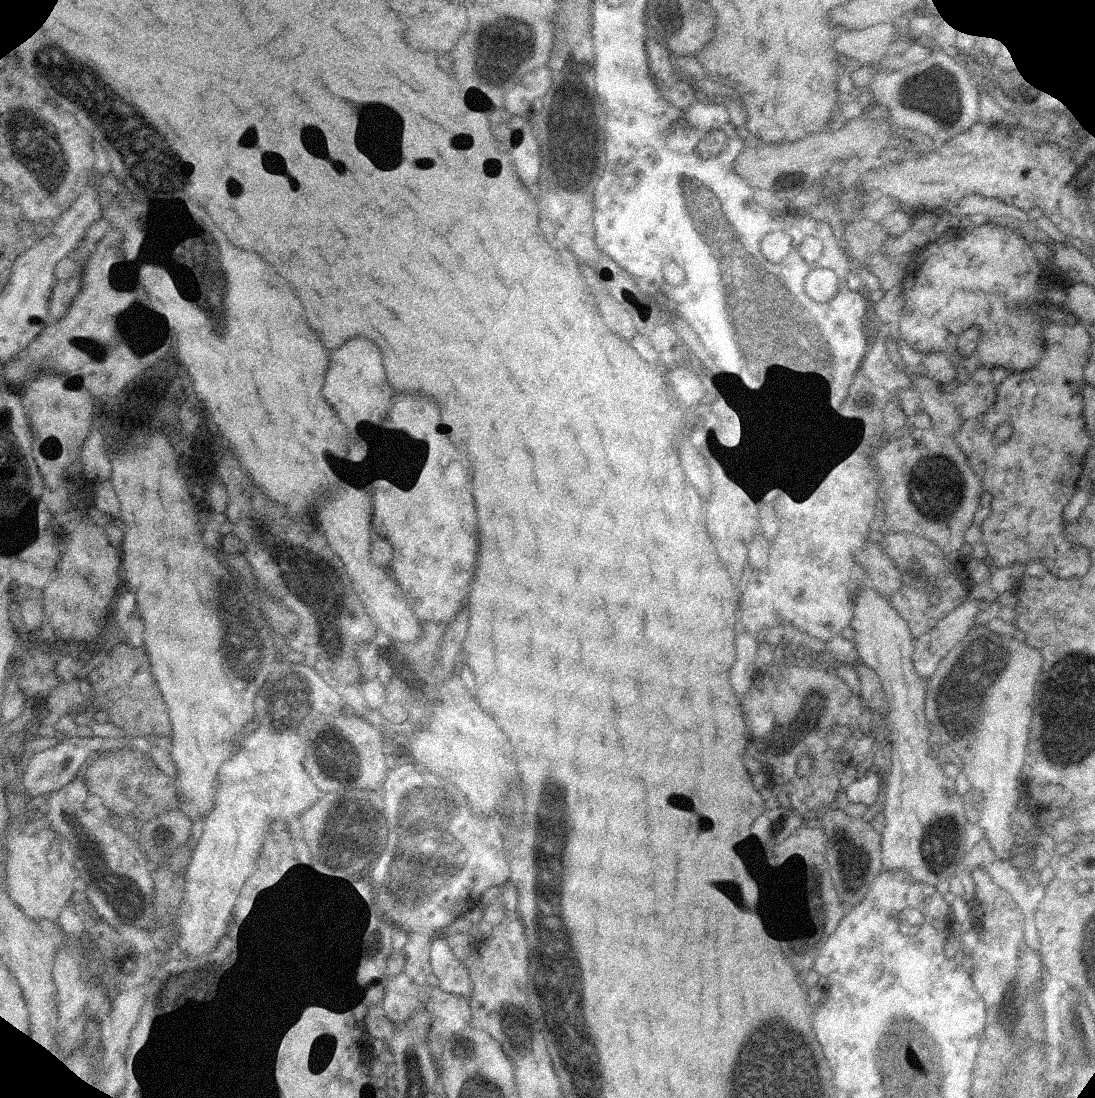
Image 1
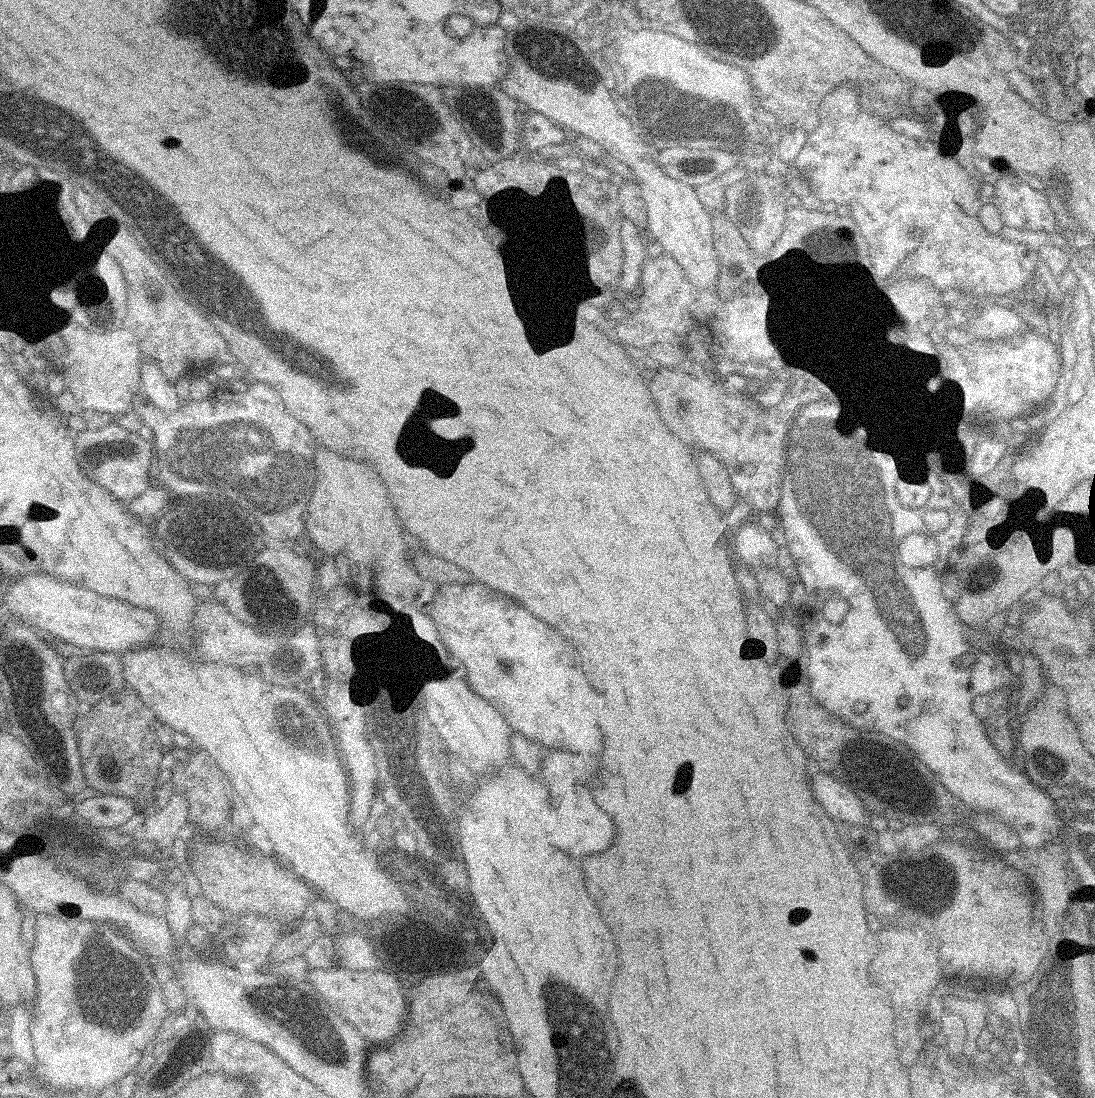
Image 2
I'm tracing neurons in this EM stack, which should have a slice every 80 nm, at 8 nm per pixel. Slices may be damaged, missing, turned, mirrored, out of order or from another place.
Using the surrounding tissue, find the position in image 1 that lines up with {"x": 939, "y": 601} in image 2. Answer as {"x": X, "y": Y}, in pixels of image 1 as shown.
{"x": 747, "y": 199}

